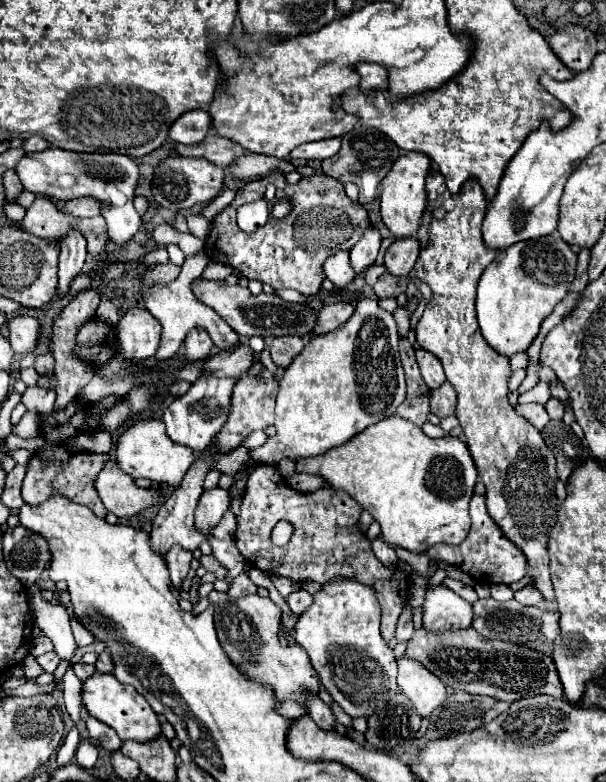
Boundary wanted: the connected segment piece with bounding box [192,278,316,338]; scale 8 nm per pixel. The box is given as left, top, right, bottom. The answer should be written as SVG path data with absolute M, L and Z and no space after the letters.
M204 278L196 280L192 284L192 290L200 302L214 308L230 324L230 328L234 328L242 338L250 338L250 336L276 338L276 336L288 336L288 334L304 338L304 336L310 336L312 328L316 326L316 308L310 302L294 304L266 292L254 296L248 288L242 288L238 284L222 286L222 282L212 282Z

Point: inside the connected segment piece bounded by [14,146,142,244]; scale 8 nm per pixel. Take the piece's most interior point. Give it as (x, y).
(60, 174)

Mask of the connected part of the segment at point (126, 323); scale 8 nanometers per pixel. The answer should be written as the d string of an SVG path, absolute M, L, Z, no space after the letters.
M146 308L128 310L116 326L120 352L130 360L152 358L160 344L160 330L160 322Z

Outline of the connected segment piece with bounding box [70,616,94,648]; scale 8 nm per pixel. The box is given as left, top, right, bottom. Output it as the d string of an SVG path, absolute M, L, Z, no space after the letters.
M74 616L70 620L70 624L72 624L72 632L74 632L74 640L76 640L78 648L84 648L84 646L88 646L88 644L94 642L94 636L78 620L74 620Z

